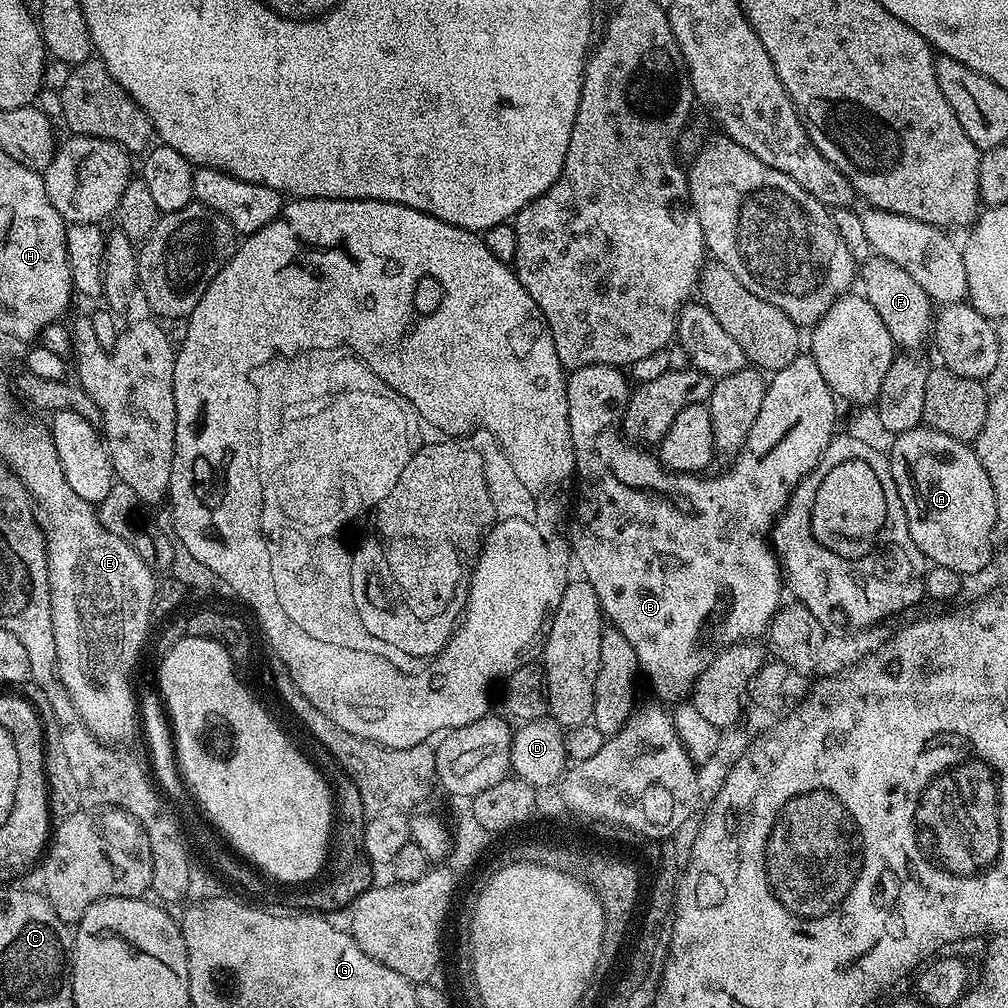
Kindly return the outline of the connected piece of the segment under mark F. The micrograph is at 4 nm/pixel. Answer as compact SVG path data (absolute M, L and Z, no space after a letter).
M875 254L869 257L865 264L863 261L859 265L858 280L861 285L864 283L863 296L870 306L874 306L874 310L878 310L882 322L886 322L886 330L890 330L893 345L900 350L916 350L912 348L922 347L927 340L929 343L934 332L934 302L926 290L922 290L922 286L918 286L918 282L914 282L914 278L910 278L902 266L890 262L890 258Z

